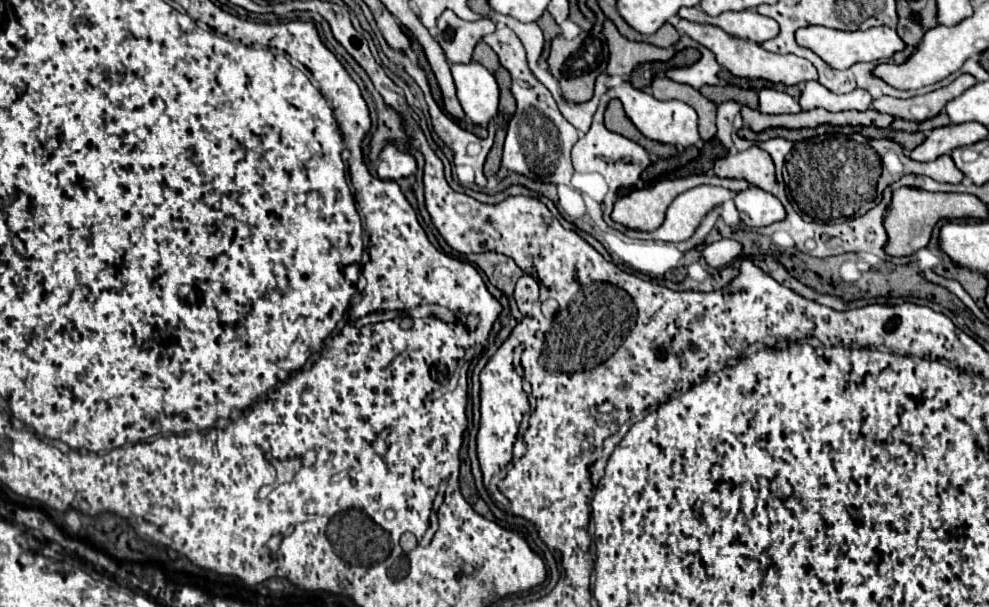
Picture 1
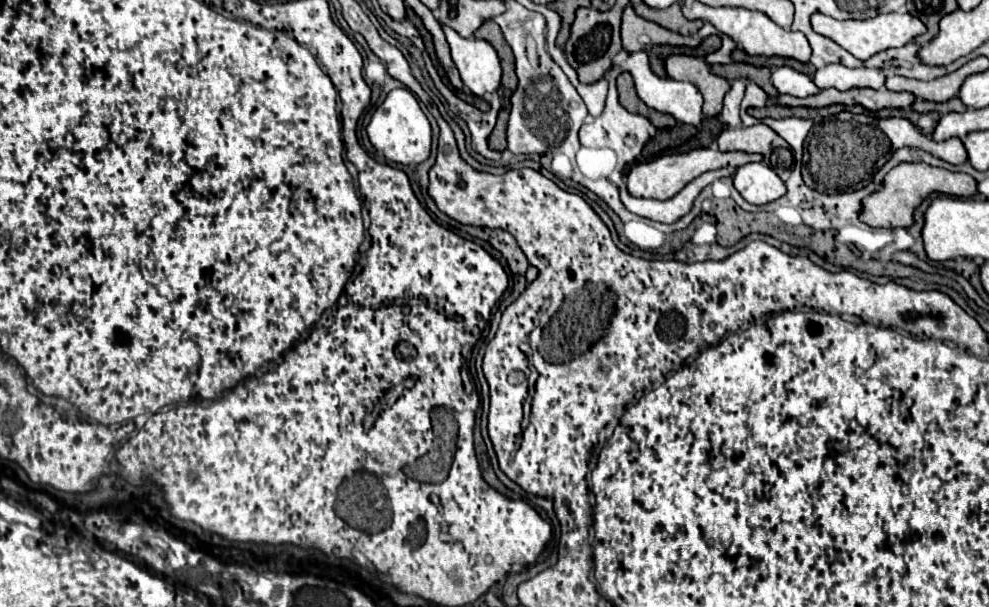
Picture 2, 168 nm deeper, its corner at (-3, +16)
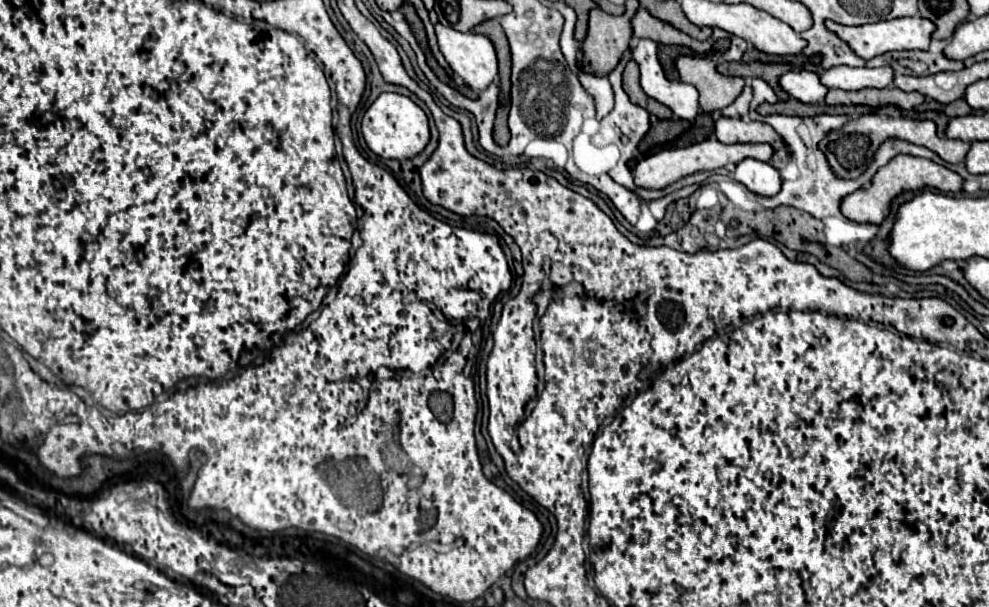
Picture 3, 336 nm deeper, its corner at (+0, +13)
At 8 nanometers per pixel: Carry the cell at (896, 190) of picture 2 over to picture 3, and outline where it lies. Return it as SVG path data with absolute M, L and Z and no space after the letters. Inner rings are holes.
M896 155L888 165L884 165L874 175L870 189L860 189L860 191L848 195L842 201L842 215L848 217L850 221L856 221L856 223L880 225L890 213L892 199L898 197L904 191L920 191L920 189L930 187L930 189L938 189L942 193L960 193L962 185L964 185L964 179L958 173L954 173L954 171L950 171L950 169L930 161L930 159L920 159L920 157L910 157L910 155Z

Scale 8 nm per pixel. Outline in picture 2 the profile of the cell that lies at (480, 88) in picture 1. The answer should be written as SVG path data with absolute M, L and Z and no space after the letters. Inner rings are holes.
M443 26L443 32L451 48L451 58L469 90L477 96L495 92L501 84L501 64L495 48L481 38L463 38L449 26Z

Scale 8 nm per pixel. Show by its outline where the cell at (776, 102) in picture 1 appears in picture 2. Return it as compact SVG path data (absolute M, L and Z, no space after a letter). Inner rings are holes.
M789 66L775 68L773 76L771 76L771 82L779 90L779 94L789 94L789 96L805 98L805 96L813 96L813 94L819 92L815 82L807 74L797 72L797 70L789 68Z

